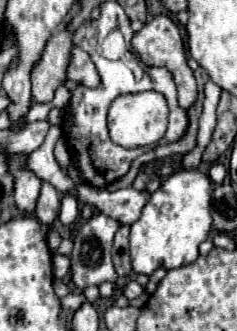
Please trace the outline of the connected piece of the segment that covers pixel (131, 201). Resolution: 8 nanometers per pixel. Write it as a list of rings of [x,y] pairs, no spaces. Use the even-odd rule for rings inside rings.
[[[84,182],[76,188],[76,198],[84,204],[96,206],[102,214],[116,218],[120,224],[132,224],[142,214],[146,200],[150,200],[150,192],[136,188],[108,192],[108,190],[96,190]]]

